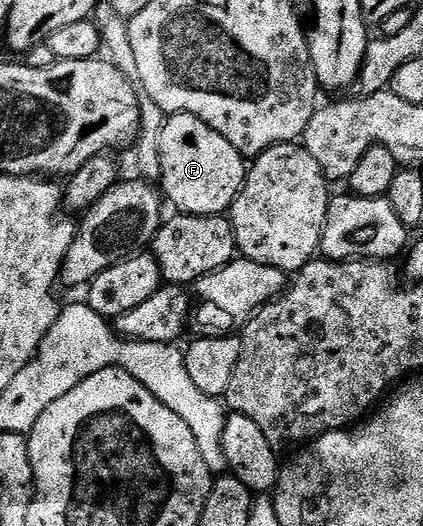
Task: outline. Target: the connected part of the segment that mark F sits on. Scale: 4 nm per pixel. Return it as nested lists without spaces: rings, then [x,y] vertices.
[[[172,113],[166,118],[160,139],[159,181],[162,196],[170,204],[172,201],[180,214],[192,213],[194,217],[226,214],[245,183],[248,168],[237,147],[201,119],[188,113]]]

